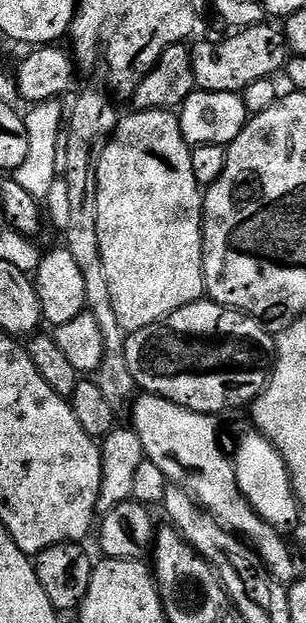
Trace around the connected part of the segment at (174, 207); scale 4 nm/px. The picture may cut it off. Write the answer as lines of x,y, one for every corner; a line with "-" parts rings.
132,111
128,116
121,118
116,125
116,131
112,139
106,145
102,153
102,161
98,165
98,245
102,249
102,266
106,269
106,282
110,285
110,301
114,301
114,314
118,317
118,325
122,325
125,333
131,333
138,329
146,329
146,325
154,325
158,320
165,319
170,313
182,309
191,303
199,303
205,298
204,290
204,197
199,181
194,177
194,165
192,164
192,147
184,139
180,128
179,118
171,111

